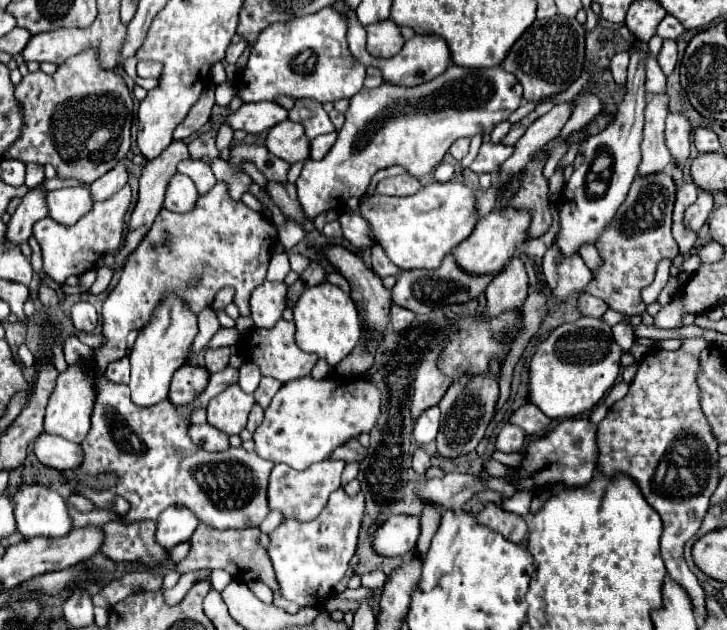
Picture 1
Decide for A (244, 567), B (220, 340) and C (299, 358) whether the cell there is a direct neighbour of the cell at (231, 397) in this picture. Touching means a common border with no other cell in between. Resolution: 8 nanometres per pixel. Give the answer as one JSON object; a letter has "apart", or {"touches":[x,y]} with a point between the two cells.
{"A":"apart","B":"apart","C":"apart"}

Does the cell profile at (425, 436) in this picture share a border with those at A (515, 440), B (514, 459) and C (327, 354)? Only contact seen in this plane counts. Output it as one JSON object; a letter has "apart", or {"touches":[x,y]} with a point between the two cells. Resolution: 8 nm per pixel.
{"A":"apart","B":"apart","C":"apart"}

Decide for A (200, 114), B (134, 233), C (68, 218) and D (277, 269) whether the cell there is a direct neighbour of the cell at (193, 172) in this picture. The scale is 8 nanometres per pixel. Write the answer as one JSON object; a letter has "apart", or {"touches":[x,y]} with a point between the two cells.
{"A":"apart","B":{"touches":[179,162]},"C":"apart","D":"apart"}

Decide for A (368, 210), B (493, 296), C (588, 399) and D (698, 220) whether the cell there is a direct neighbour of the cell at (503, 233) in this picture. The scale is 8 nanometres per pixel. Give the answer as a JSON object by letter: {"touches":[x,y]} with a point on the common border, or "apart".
{"A":{"touches":[467,237]},"B":{"touches":[506,264]},"C":"apart","D":"apart"}

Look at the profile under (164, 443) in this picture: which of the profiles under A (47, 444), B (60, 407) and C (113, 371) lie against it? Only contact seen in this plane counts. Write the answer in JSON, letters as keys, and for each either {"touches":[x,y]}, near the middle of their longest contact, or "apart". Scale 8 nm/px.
{"A":{"touches":[83,457]},"B":{"touches":[91,409]},"C":{"touches":[113,381]}}

